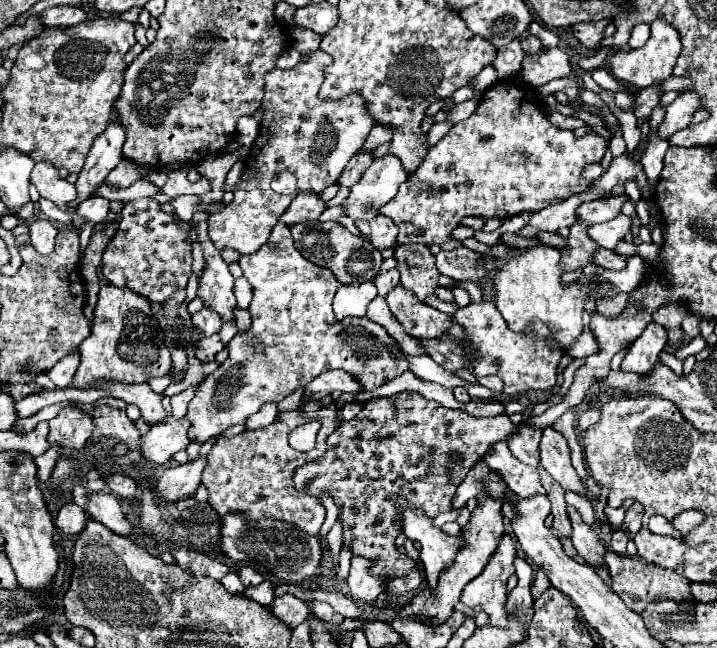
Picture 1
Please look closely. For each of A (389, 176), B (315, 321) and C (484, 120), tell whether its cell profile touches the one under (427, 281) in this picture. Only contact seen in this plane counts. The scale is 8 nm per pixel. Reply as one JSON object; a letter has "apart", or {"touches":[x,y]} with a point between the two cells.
{"A":"apart","B":"apart","C":{"touches":[413,242]}}

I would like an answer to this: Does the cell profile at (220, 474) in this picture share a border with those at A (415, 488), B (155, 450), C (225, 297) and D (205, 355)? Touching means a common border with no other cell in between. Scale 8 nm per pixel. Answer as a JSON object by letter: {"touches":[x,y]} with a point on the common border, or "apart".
{"A":{"touches":[308,462]},"B":"apart","C":"apart","D":"apart"}

